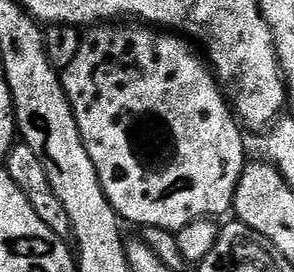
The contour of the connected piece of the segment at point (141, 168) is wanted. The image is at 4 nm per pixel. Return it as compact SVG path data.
M104 22L101 23L99 26L93 27L91 30L85 31L80 42L78 55L74 57L74 62L70 62L70 66L63 69L62 72L64 93L66 94L66 98L68 99L68 101L70 102L70 106L72 107L72 113L74 114L74 118L78 122L78 130L80 131L80 137L82 138L82 142L86 146L86 154L90 154L90 162L94 162L94 170L98 170L100 185L102 186L102 190L106 194L106 198L110 202L110 206L114 206L114 210L118 215L120 215L121 221L128 223L129 220L129 222L132 224L140 224L139 227L141 229L149 228L150 226L158 226L162 230L175 233L179 232L180 229L185 228L186 226L190 226L190 222L194 222L195 220L221 218L220 216L224 216L226 214L229 215L229 213L232 212L232 199L234 198L234 194L236 193L236 187L238 186L238 182L240 181L240 175L244 173L244 165L246 163L246 136L245 133L242 131L241 125L238 123L234 115L233 109L230 107L222 91L221 85L217 82L216 78L214 77L213 71L209 68L209 65L205 63L205 61L202 59L202 56L202 61L200 61L199 54L196 53L190 45L188 45L191 43L189 43L189 41L185 39L183 35L169 34L167 31L157 30L155 27L152 26L136 26L140 28L123 28L124 26L125 25L120 22Z

